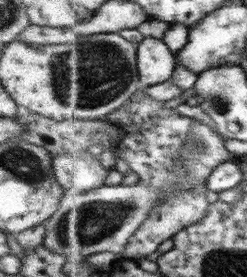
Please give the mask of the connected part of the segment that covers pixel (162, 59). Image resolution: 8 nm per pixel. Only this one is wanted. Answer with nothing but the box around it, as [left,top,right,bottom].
[139,37,178,86]

